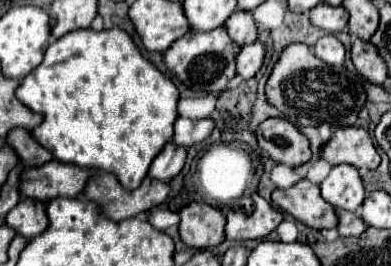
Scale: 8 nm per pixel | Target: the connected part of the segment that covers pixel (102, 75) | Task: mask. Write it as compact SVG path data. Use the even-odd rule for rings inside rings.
M116 27L110 31L76 29L52 41L46 49L44 61L20 81L16 97L28 109L44 117L44 121L32 129L32 139L38 145L44 145L54 155L54 159L90 171L112 173L128 191L142 183L152 159L170 141L172 125L178 117L176 85L166 79L150 61L146 61L132 39Z

